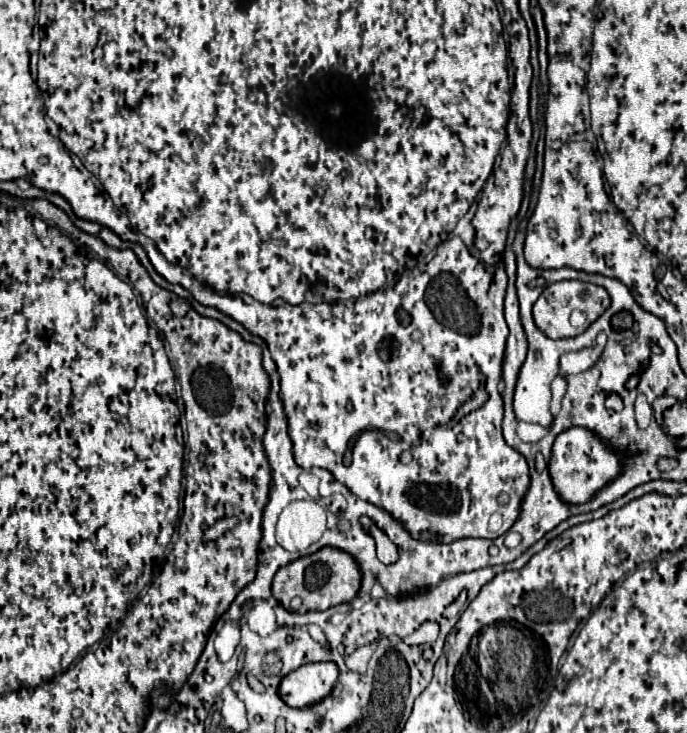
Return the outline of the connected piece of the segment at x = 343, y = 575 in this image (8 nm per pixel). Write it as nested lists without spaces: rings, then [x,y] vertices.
[[[324,547],[312,555],[300,557],[296,561],[292,561],[290,565],[284,565],[282,569],[278,569],[278,573],[274,575],[274,581],[272,581],[272,597],[284,609],[288,609],[288,603],[292,597],[300,597],[302,599],[300,613],[326,611],[334,605],[352,601],[360,589],[360,579],[362,579],[362,573],[360,573],[356,561],[352,559],[352,555],[348,555],[340,549]]]

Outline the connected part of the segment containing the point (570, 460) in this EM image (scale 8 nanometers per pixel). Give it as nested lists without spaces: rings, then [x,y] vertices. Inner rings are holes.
[[[570,427],[556,437],[552,455],[548,461],[548,471],[560,499],[572,505],[588,503],[602,487],[610,485],[610,481],[622,475],[624,457],[628,457],[628,453],[616,451],[604,439],[600,439],[594,431],[584,429],[584,427]]]

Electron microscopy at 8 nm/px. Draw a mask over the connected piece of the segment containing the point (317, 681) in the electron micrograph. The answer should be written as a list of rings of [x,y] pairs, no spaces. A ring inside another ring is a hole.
[[[308,663],[288,673],[278,695],[290,707],[310,707],[328,697],[338,681],[338,667],[334,663]]]

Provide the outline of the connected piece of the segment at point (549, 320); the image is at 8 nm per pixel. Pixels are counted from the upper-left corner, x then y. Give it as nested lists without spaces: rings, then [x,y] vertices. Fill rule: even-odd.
[[[560,281],[560,283],[552,283],[548,285],[542,295],[538,297],[538,301],[534,303],[534,321],[536,325],[552,339],[562,339],[562,337],[576,337],[582,331],[588,329],[590,323],[594,323],[598,317],[610,306],[611,302],[606,302],[606,291],[598,285],[592,283],[584,283],[584,281]],[[572,311],[584,311],[586,313],[586,321],[580,327],[574,327],[570,323],[570,315]]]

